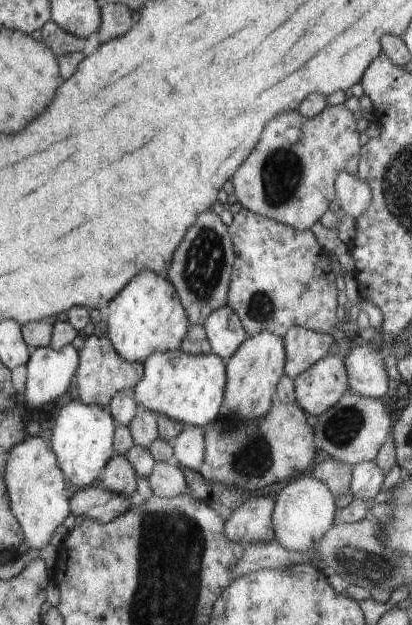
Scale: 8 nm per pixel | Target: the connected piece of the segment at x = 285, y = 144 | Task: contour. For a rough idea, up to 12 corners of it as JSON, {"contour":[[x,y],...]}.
{"contour":[[343,104],[277,115],[233,179],[243,209],[310,230],[360,160]]}

